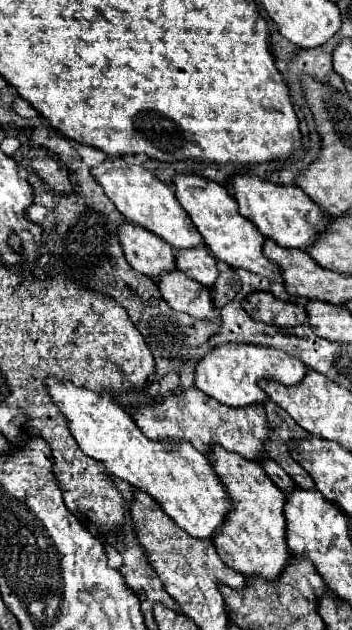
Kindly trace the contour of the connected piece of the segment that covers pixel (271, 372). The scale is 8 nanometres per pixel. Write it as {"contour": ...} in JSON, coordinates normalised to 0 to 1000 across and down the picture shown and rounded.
{"contour":[[[648,543],[568,571],[568,578],[557,581],[557,616],[602,629],[625,641],[642,641],[653,648],[693,648],[710,641],[756,638],[756,622],[733,610],[739,603],[778,603],[807,613],[841,613],[864,603],[869,590],[869,578],[813,559],[756,549]]]}

